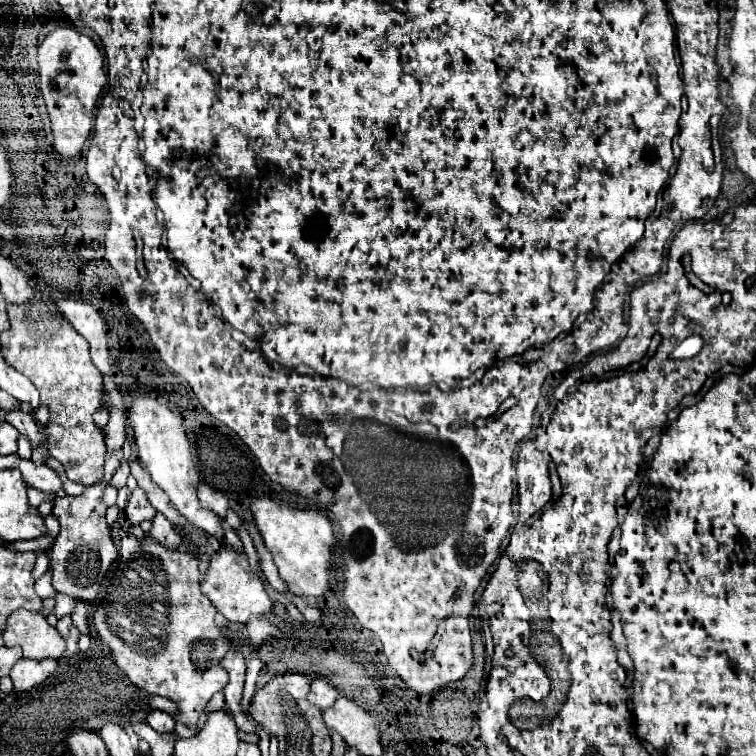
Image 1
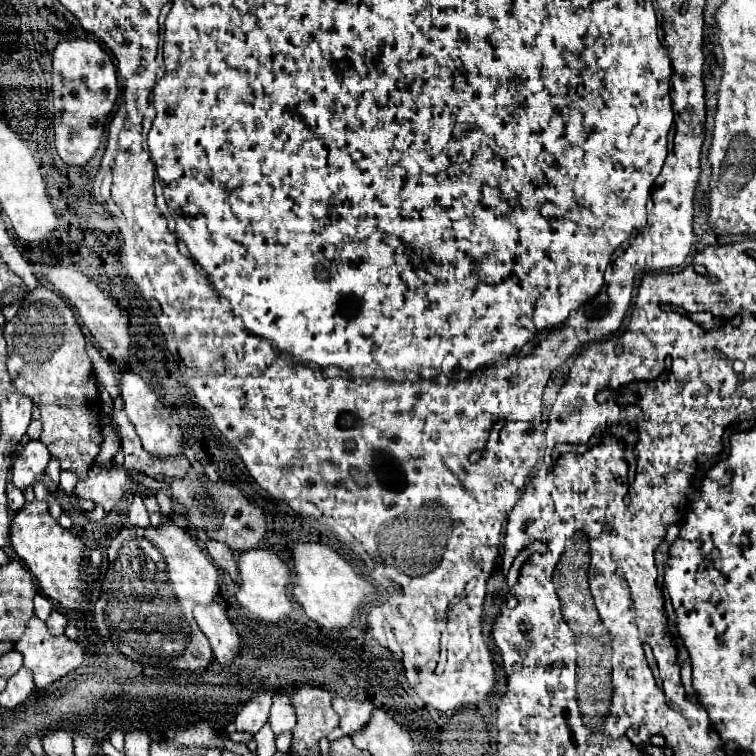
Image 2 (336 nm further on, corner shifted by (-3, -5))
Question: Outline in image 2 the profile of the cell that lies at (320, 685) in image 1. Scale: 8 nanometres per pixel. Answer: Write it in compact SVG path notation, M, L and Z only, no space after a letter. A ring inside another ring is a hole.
M336 697L332 701L334 711L340 715L340 729L344 731L344 735L352 735L354 731L362 729L372 713L372 705L370 701L356 701L356 699L344 699L344 697Z

